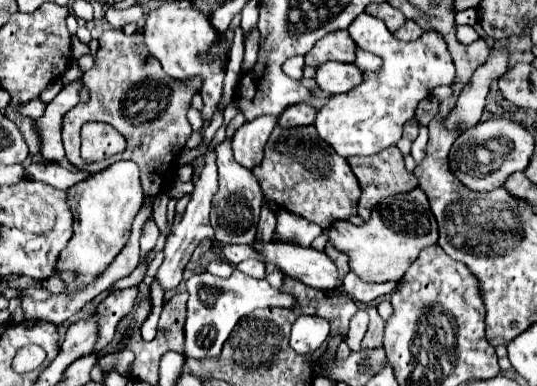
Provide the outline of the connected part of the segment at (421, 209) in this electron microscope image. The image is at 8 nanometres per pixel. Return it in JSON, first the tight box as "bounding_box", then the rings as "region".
{"bounding_box":[327,187,437,281],"region":[[[419,187],[409,193],[383,199],[383,203],[379,203],[371,213],[371,219],[363,225],[337,219],[327,231],[333,247],[349,257],[351,273],[363,281],[399,281],[419,253],[437,243],[437,221],[429,209],[427,195]]]}

